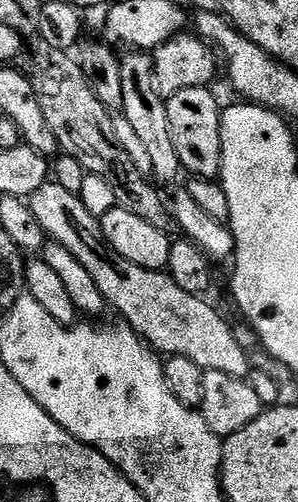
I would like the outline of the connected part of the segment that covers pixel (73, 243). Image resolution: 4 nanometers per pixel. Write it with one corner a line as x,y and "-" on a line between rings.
49,181
42,185
42,189
38,189
38,193
34,193
30,197
30,206
34,217
38,217
38,225
42,225
45,236
51,242
70,249
70,253
74,253
74,257
78,257
78,265
84,266
86,273
90,273
90,277
94,277
94,285
98,285
105,304
111,310
113,307
124,318
121,320
131,327
153,351
164,357
173,355
190,357
205,371
230,373
230,377
239,379
248,379
251,376
254,367
253,364
248,364
249,352
244,351
242,345
238,345
232,332
232,323
224,320
207,303
209,301
207,298
186,293
186,289
178,289
178,285
174,285
172,278
164,271
142,269
142,265
134,265
134,261
126,261
126,257
122,257
114,248
109,247
104,241
100,221
86,210
86,205
82,205
79,194
64,189
58,182

